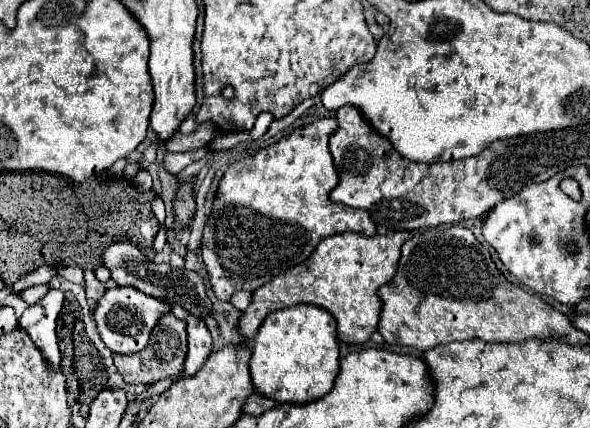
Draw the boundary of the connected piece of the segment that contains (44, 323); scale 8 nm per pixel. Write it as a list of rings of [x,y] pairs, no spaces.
[[[50,289],[40,301],[30,305],[20,317],[20,327],[32,337],[52,371],[60,369],[60,349],[56,339],[56,319],[64,305],[64,293]]]

